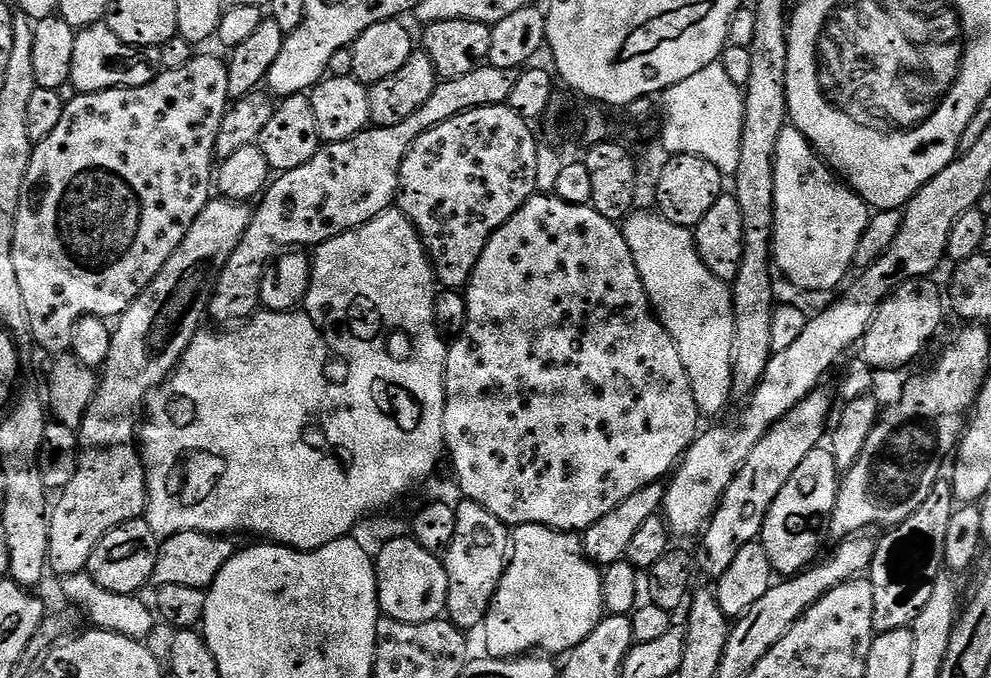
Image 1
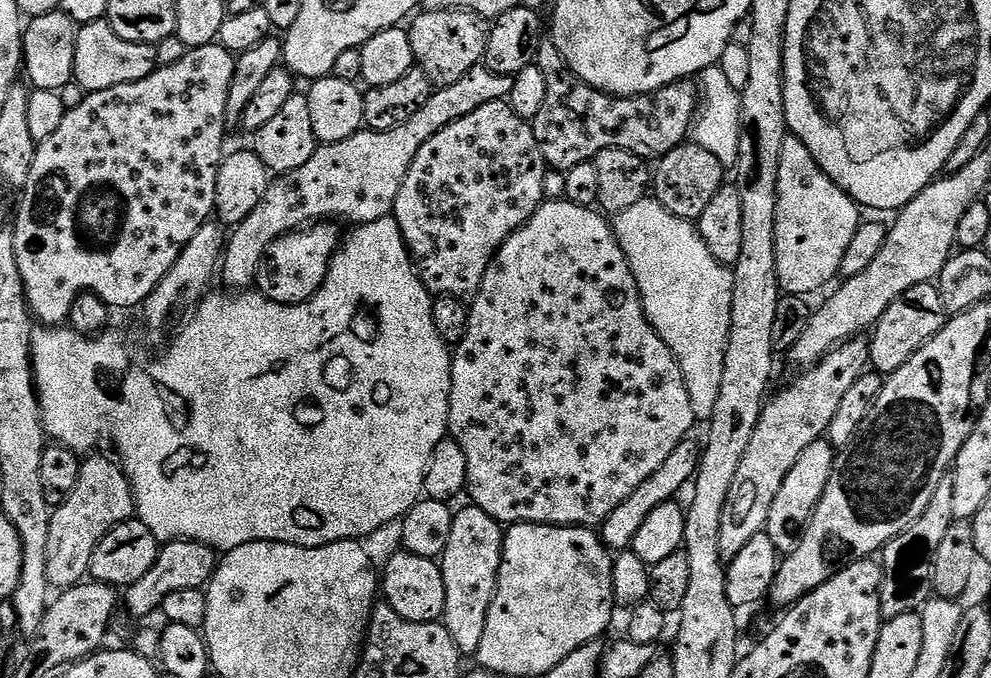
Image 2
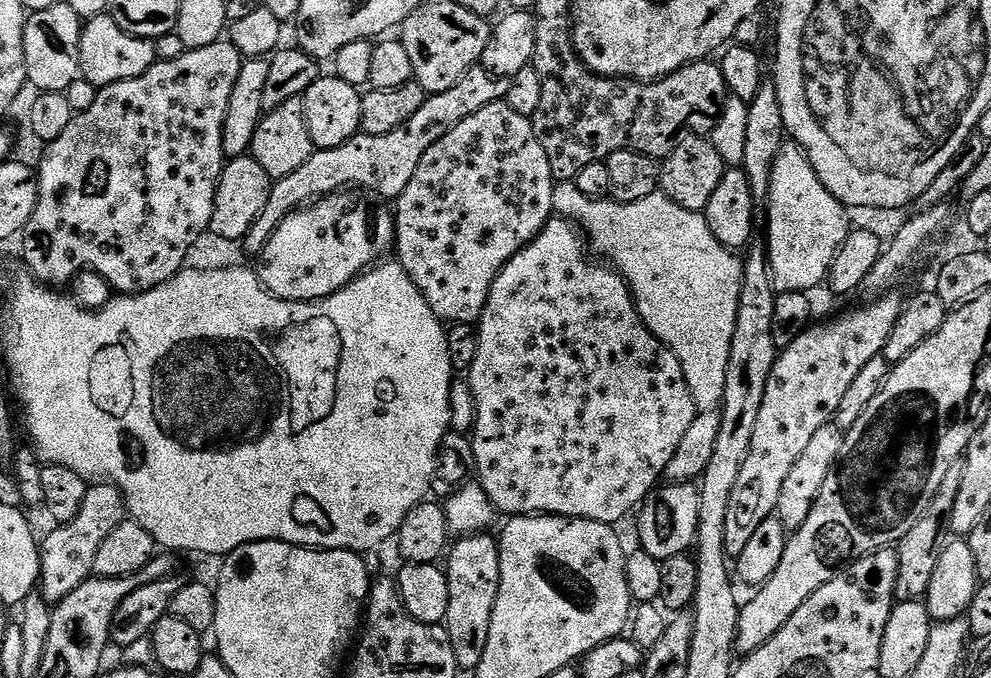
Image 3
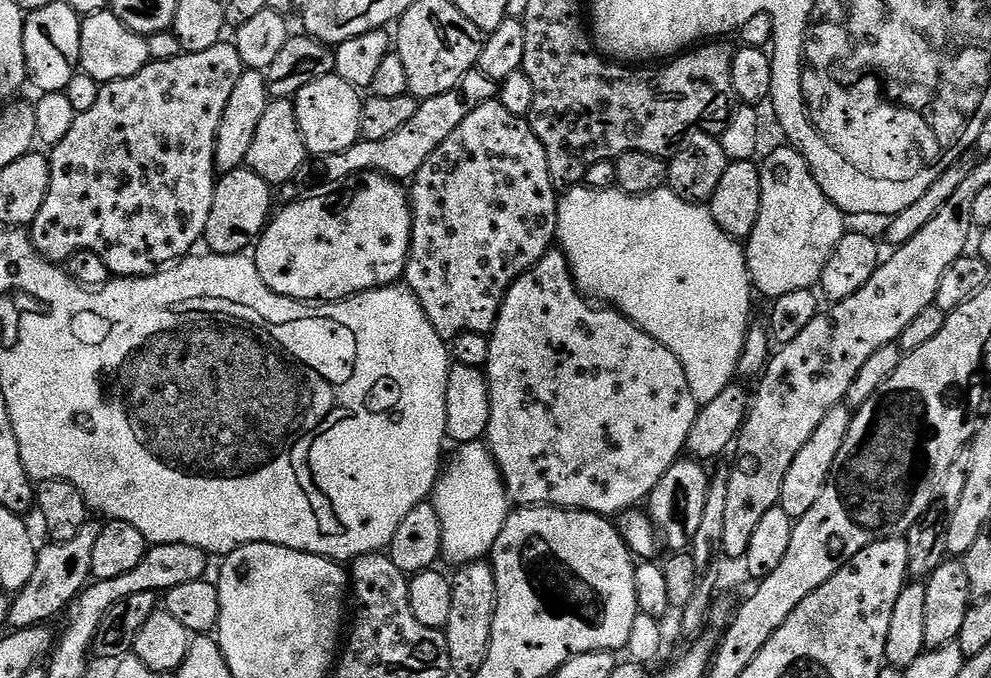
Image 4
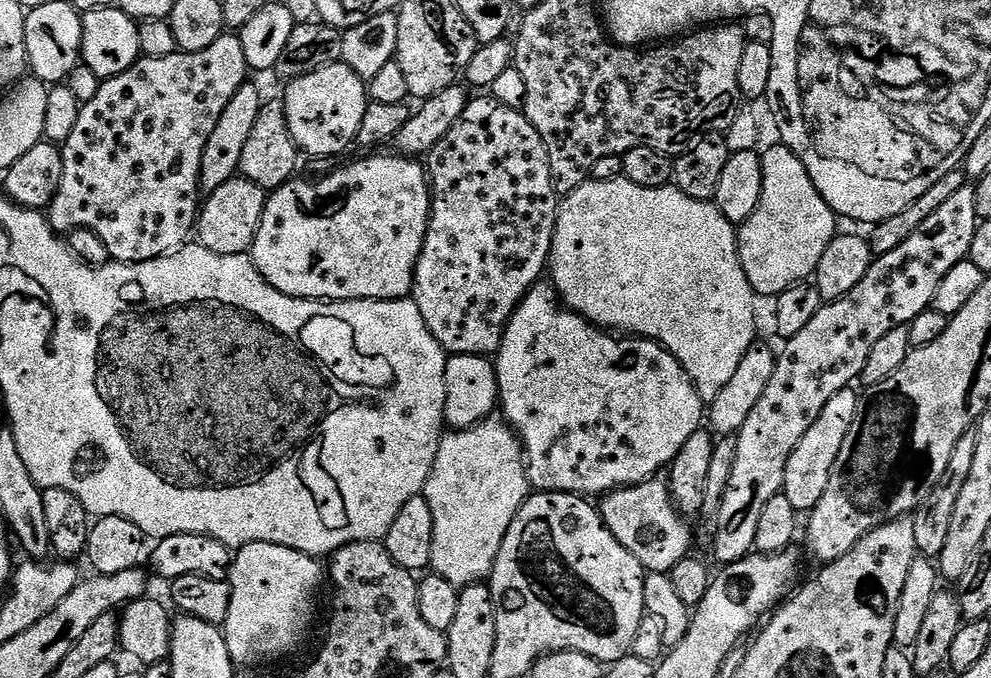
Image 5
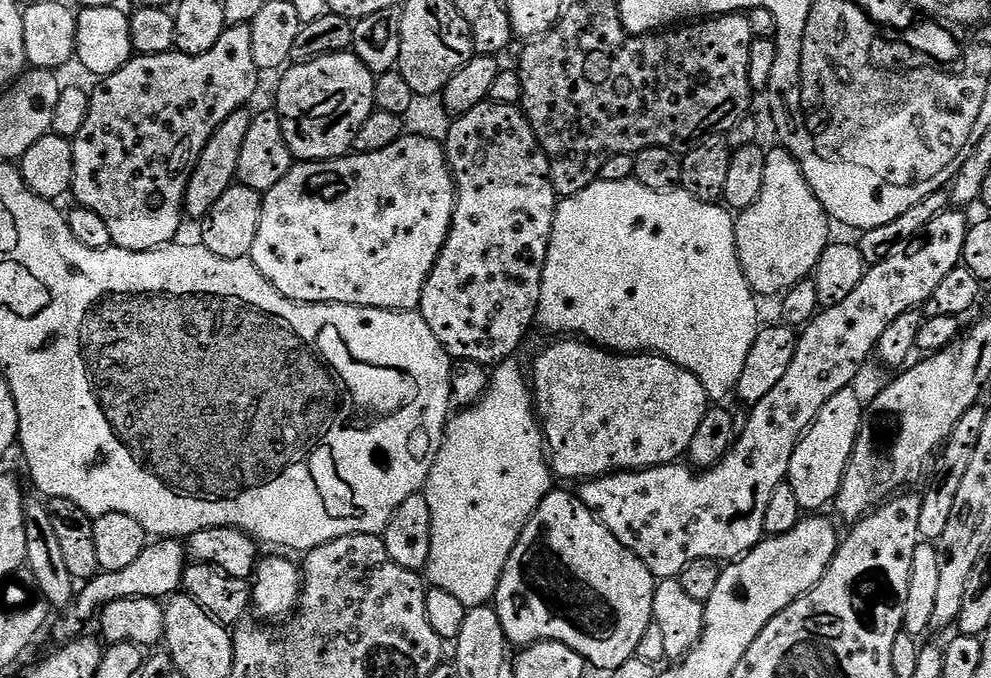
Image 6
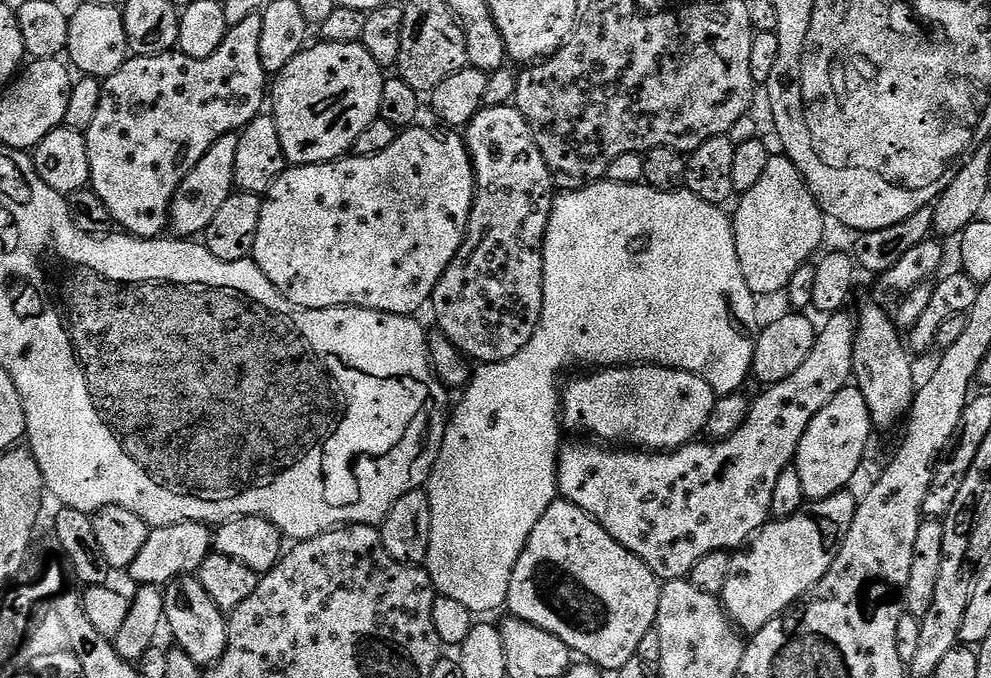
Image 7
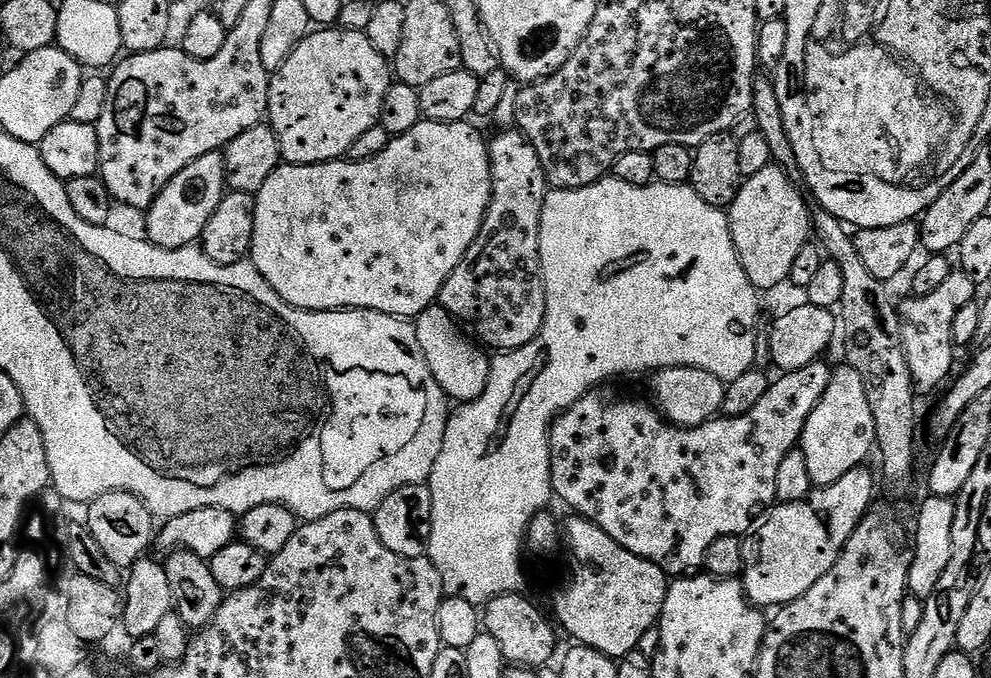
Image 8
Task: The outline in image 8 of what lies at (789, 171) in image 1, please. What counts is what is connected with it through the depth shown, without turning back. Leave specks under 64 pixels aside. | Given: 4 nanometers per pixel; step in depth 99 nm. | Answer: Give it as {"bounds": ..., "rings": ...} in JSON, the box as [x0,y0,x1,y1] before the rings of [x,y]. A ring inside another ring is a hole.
{"bounds":[727,166,814,290],"rings":[[[770,166],[759,174],[747,177],[744,185],[740,187],[738,198],[734,198],[731,208],[727,209],[728,225],[732,231],[736,253],[742,262],[742,270],[746,270],[746,278],[750,278],[750,282],[757,290],[776,288],[780,283],[785,283],[802,246],[810,243],[810,237],[814,232],[812,212],[810,207],[808,208],[809,201],[805,193],[803,191],[800,193],[796,187],[793,180],[784,173],[784,169]]]}

